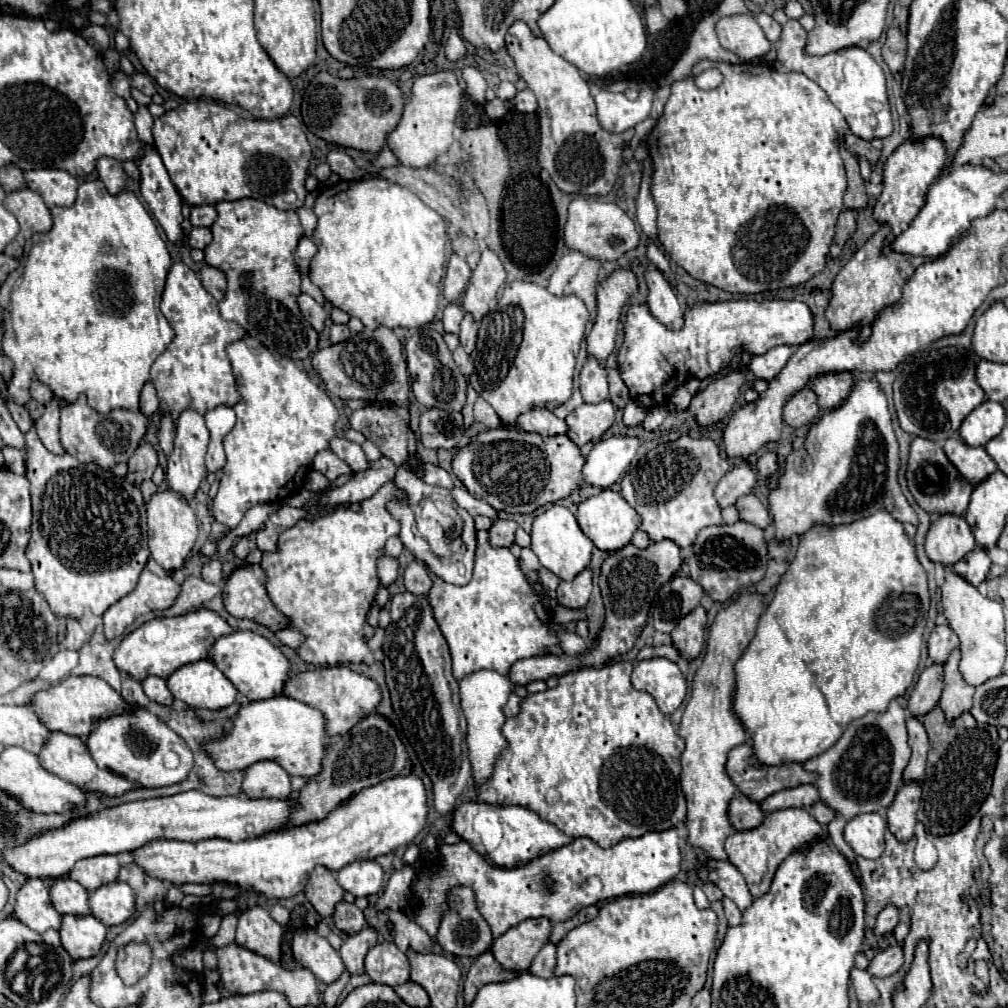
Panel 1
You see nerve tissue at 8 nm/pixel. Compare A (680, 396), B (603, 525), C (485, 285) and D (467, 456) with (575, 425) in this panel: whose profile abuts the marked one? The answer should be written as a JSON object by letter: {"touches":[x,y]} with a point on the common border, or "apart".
{"A":"apart","B":"apart","C":"apart","D":{"touches":[572,439]}}

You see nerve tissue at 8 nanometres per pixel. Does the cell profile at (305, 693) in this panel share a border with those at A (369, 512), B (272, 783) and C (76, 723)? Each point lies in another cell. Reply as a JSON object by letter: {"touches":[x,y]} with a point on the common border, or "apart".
{"A":{"touches":[331,666]},"B":"apart","C":"apart"}

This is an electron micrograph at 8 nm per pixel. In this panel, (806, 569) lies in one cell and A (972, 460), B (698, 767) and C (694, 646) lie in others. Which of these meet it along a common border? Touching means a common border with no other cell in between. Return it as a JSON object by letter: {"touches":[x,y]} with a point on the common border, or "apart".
{"A":"apart","B":{"touches":[735,675]},"C":"apart"}

